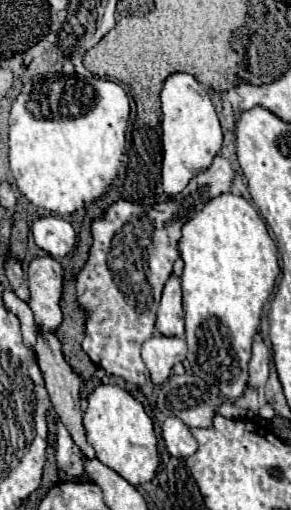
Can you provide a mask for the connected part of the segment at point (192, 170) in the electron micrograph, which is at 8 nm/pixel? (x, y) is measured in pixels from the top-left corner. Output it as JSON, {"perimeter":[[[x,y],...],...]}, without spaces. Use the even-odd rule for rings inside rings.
{"perimeter":[[[174,73],[162,89],[162,187],[166,195],[178,195],[192,177],[206,171],[222,147],[222,129],[208,91],[188,73]]]}

